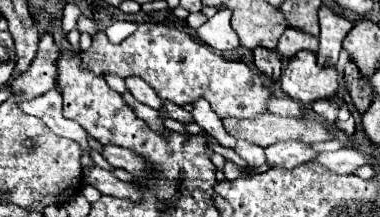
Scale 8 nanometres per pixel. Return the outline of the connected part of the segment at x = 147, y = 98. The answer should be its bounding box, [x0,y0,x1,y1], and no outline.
[125,76,163,110]

